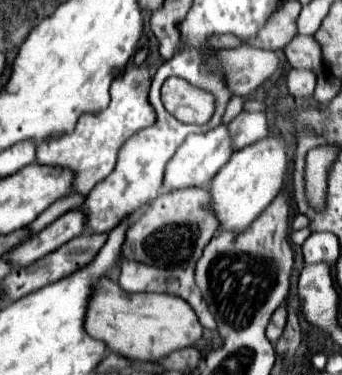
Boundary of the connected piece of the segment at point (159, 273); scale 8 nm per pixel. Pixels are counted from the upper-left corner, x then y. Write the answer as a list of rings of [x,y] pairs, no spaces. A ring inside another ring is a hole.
[[[121,261],[121,277],[119,277],[119,285],[123,287],[123,291],[127,293],[141,293],[141,291],[155,291],[155,293],[167,293],[167,295],[177,295],[181,299],[185,299],[193,311],[199,317],[199,323],[207,329],[215,329],[215,319],[207,309],[207,303],[201,297],[199,287],[195,285],[195,277],[193,277],[193,269],[191,267],[175,267],[175,269],[159,269],[153,265],[145,265],[145,263],[135,263],[135,261]]]

